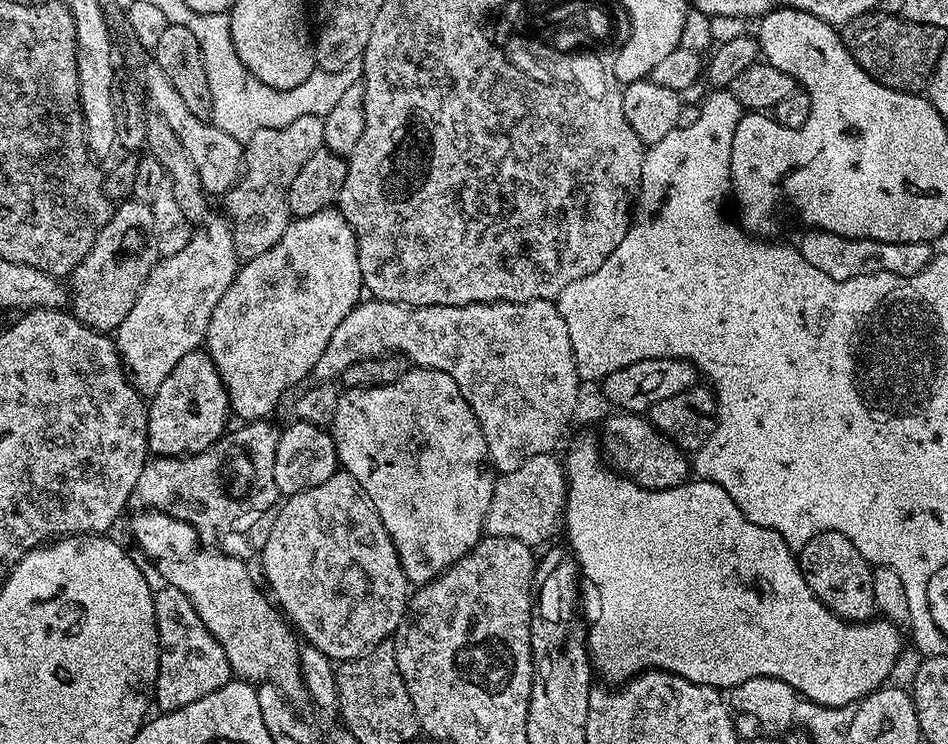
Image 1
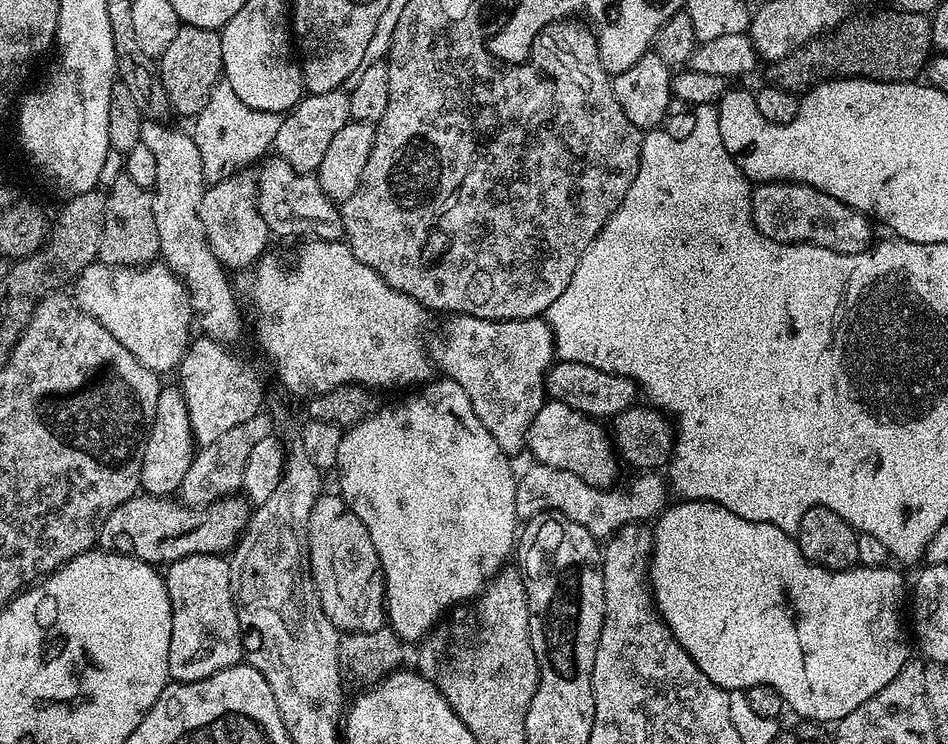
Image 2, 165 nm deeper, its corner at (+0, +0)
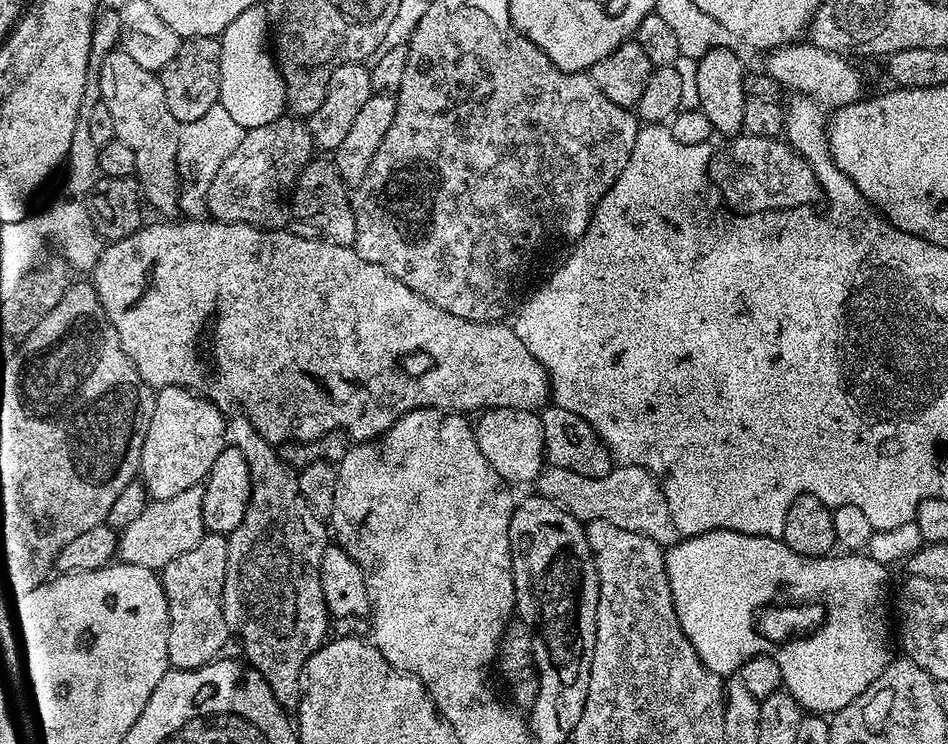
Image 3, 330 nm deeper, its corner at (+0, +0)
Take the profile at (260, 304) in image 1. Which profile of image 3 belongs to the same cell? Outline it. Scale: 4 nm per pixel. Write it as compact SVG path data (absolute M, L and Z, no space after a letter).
M188 386L159 389L156 418L150 437L150 452L156 455L153 495L157 500L174 498L174 494L182 494L182 490L203 485L212 473L218 454L222 454L226 447L229 421L224 421L218 405L211 404L196 392L199 391Z

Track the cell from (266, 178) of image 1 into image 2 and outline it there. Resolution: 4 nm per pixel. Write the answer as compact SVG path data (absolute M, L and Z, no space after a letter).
M343 90L326 94L308 94L281 119L274 145L278 156L298 173L315 173L322 162L334 134L350 123L348 93Z

